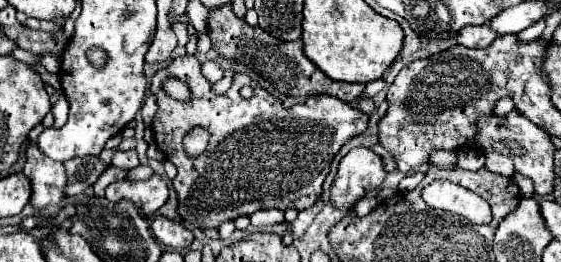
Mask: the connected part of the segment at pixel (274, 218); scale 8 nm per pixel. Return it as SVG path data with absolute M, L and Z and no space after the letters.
M260 210L260 212L254 212L250 216L252 220L252 226L256 228L264 228L264 226L274 226L274 224L282 224L284 222L284 212L282 210Z

